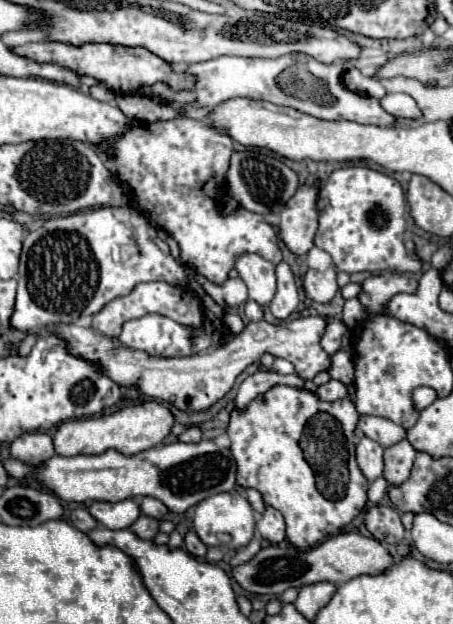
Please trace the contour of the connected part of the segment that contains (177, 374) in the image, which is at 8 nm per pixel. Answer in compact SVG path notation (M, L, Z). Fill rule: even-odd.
M307 316L297 320L285 320L281 324L269 324L269 322L249 322L245 330L233 338L229 338L221 348L207 352L207 354L195 354L187 358L155 358L141 350L131 350L125 346L115 344L107 336L101 336L93 330L79 328L75 324L63 326L55 330L57 336L65 338L69 344L69 350L81 358L93 360L99 364L99 368L111 376L121 386L139 386L139 390L155 400L163 400L179 408L181 412L201 412L211 408L217 400L221 400L231 386L235 384L235 378L253 362L257 362L265 352L271 352L277 358L285 358L293 362L295 372L305 378L313 380L313 376L321 370L327 370L331 360L329 354L319 346L319 338L325 330L325 318L321 316Z

